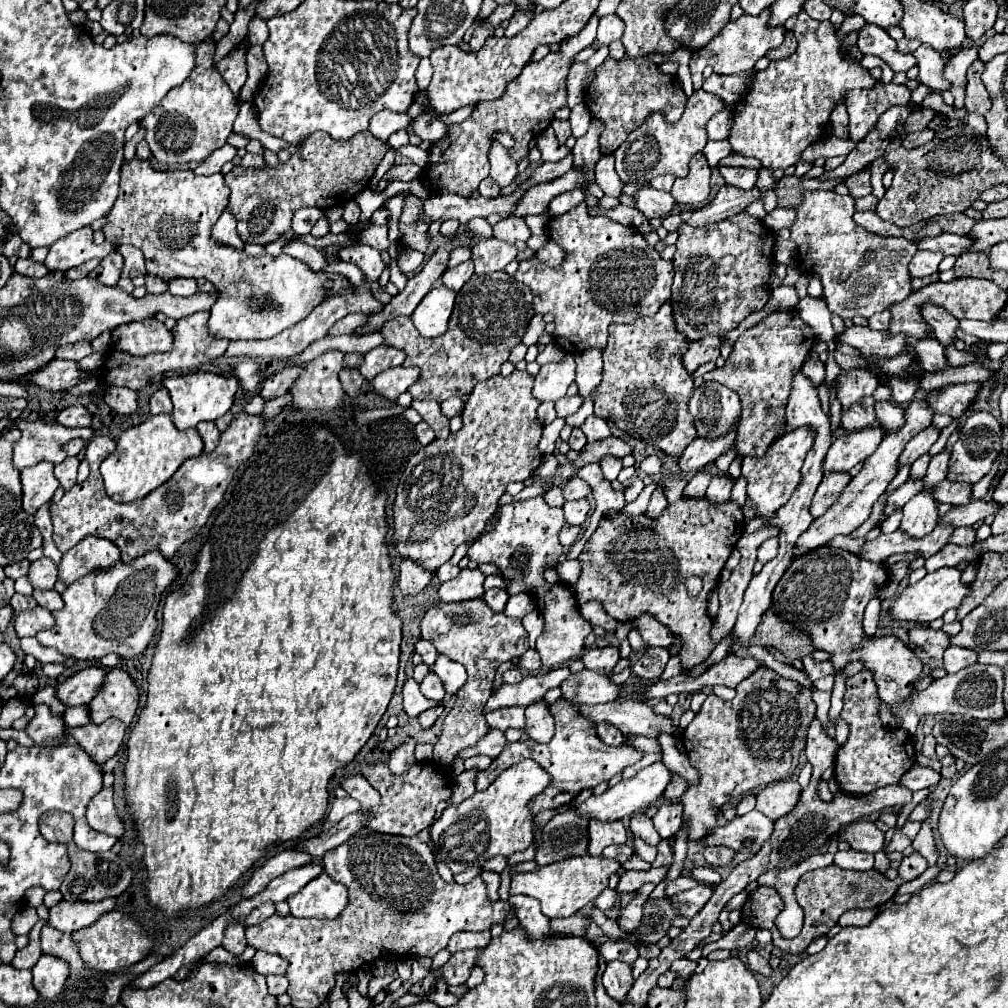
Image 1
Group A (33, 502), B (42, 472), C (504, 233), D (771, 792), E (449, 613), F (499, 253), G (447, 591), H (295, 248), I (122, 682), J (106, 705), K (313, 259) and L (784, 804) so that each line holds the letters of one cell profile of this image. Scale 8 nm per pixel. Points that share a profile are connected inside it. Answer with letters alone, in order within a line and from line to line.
A B
C
D L
E
F
G
H K
I J

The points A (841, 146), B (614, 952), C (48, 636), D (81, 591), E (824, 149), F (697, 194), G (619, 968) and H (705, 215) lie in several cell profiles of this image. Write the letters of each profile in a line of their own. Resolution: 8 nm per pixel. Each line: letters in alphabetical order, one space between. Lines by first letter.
A E
B
C D
F
G
H

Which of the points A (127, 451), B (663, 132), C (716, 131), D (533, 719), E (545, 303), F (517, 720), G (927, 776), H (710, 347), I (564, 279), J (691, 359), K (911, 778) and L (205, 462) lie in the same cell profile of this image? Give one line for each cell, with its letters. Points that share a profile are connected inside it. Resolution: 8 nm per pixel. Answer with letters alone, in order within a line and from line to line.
A
B
C
D
E I
F
G K
H J
L

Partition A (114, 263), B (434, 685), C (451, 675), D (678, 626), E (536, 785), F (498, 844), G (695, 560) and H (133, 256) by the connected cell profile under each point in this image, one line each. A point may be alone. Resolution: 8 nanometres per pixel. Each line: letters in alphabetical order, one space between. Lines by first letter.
A
B
C
D G
E F
H

